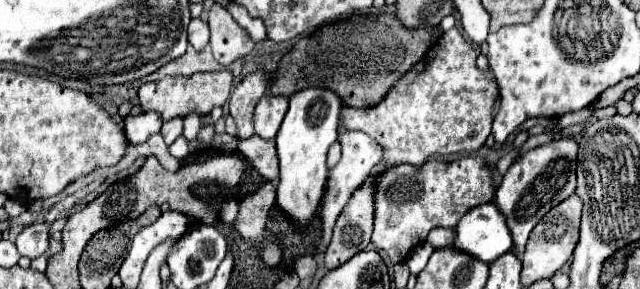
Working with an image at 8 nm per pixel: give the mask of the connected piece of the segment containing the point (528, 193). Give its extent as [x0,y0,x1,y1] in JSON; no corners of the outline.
[495,138,577,256]

